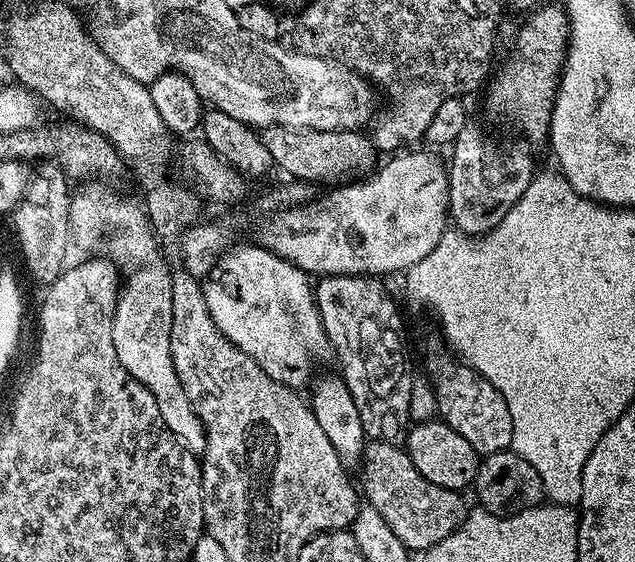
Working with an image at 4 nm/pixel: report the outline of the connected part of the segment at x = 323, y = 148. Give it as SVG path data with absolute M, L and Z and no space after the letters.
M266 128L263 132L263 139L270 151L270 158L277 168L281 167L289 176L294 176L294 181L318 180L325 184L328 180L337 180L340 176L345 176L348 172L365 172L369 174L378 167L379 153L373 147L372 141L359 130L347 132L332 132L331 130L307 130L306 128Z

